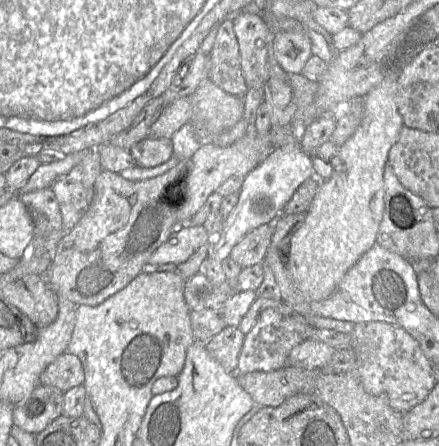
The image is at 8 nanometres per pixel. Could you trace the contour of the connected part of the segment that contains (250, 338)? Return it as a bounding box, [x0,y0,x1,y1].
[237,308,313,374]

